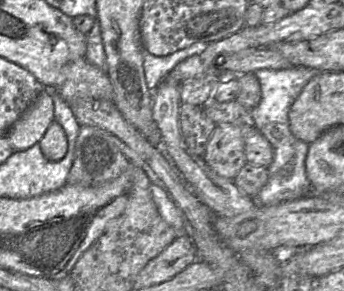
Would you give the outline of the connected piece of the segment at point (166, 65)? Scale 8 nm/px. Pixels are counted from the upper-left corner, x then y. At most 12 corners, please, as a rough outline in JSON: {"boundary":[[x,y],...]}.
{"boundary":[[196,43],[167,56],[143,49],[147,87],[158,84],[183,60],[202,53],[208,44]]}

